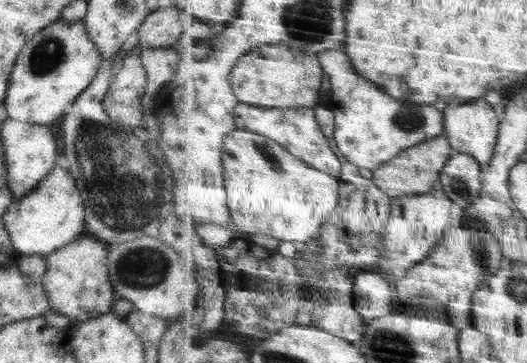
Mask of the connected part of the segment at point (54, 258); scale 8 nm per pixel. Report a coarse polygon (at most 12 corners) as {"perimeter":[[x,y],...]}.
{"perimeter":[[80,236],[44,256],[53,312],[113,310],[109,247]]}

